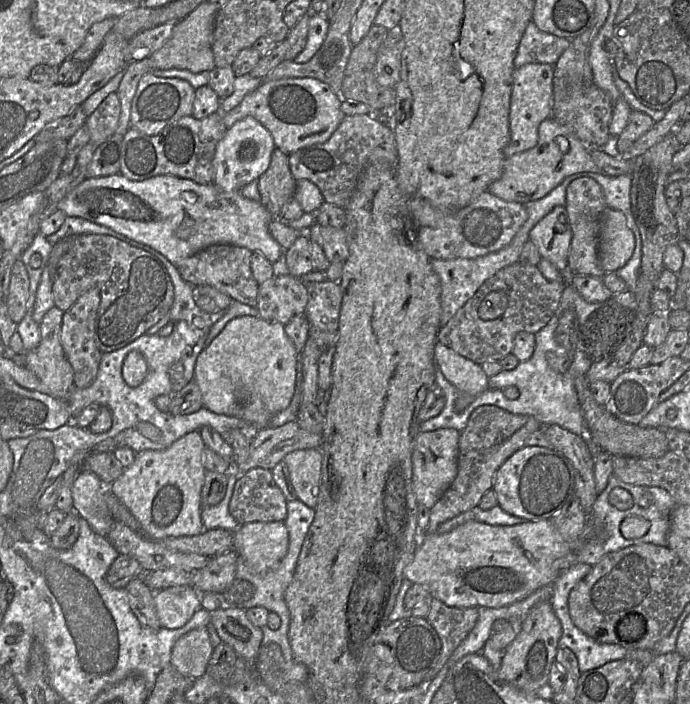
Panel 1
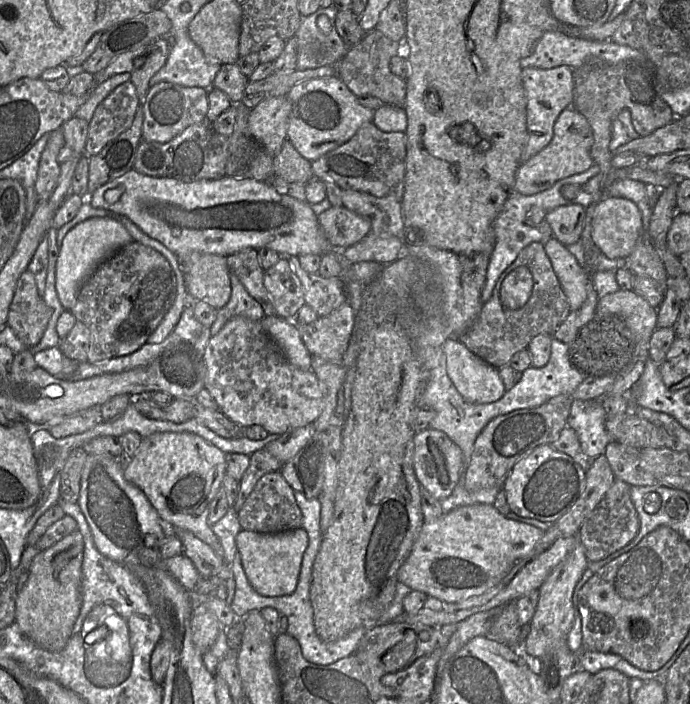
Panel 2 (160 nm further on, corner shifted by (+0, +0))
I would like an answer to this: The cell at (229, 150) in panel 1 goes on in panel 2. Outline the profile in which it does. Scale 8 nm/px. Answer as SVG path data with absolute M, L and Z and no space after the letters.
M286 95L268 98L250 110L250 134L272 157L279 154L287 139L291 110L292 106Z

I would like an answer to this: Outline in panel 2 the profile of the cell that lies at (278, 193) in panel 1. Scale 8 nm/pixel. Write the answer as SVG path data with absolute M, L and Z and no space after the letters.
M286 139L273 160L273 178L282 178L289 183L306 184L314 178L311 162L303 158Z

